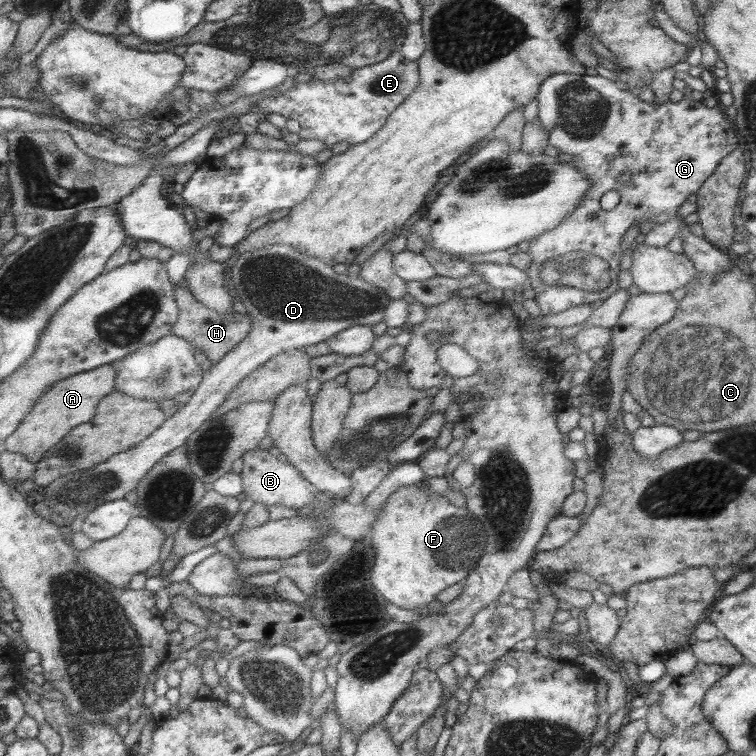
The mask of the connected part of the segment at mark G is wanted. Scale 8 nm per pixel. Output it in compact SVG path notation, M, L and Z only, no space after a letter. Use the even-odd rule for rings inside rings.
M552 74L542 82L537 93L539 100L538 120L542 122L542 130L548 134L548 144L556 148L562 154L573 155L574 167L578 172L586 174L586 178L592 182L586 197L578 205L576 210L570 213L558 226L547 230L544 234L530 240L530 248L527 254L532 263L525 271L529 277L531 289L535 293L535 300L544 315L558 314L572 308L574 305L590 304L596 300L607 299L618 291L620 260L623 255L621 248L622 236L632 224L650 221L654 224L669 221L675 217L678 208L684 204L690 195L695 194L702 184L714 172L720 162L739 148L738 136L732 130L733 122L729 122L726 114L720 108L707 108L702 101L696 101L690 96L685 96L679 102L648 103L641 100L637 94L627 89L622 89L617 82L601 75L582 74ZM630 172L630 182L624 184L620 177ZM615 190L620 194L621 201L612 210L604 210L600 207L602 196ZM570 252L588 252L598 255L611 268L610 286L604 290L594 292L583 288L550 288L540 279L539 272L542 266L564 254Z

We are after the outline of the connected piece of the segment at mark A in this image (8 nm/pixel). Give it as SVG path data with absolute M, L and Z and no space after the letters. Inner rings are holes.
M104 364L94 370L78 373L54 382L32 410L22 419L18 428L6 439L5 450L23 454L30 462L36 463L58 444L75 426L94 418L97 406L102 398L114 392L116 369L111 364Z

